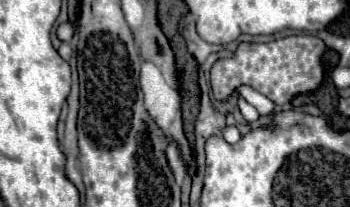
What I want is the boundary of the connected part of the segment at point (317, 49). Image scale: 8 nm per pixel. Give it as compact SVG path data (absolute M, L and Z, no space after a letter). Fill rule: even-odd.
M290 35L274 39L270 43L240 43L234 57L220 59L212 65L210 79L214 97L226 99L240 85L248 85L266 95L268 99L272 99L276 105L284 105L292 101L294 95L314 91L322 83L324 77L320 61L322 53L324 53L324 41L314 35Z

